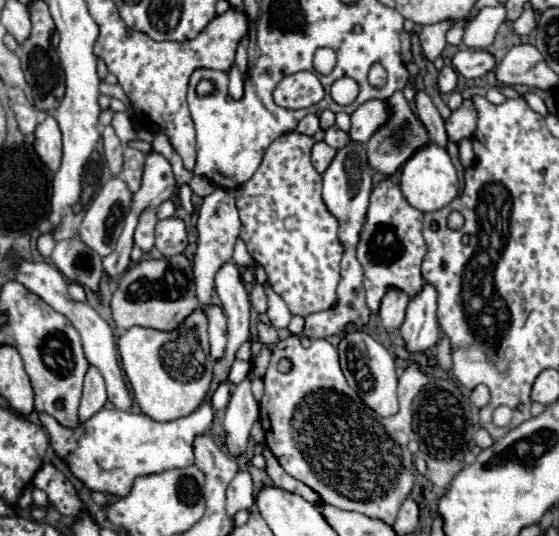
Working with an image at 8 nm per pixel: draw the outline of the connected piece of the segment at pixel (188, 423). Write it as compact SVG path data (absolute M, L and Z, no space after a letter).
M206 400L190 416L170 422L156 422L142 412L134 414L118 408L112 410L102 408L90 420L78 424L76 428L60 426L52 416L44 412L40 412L38 418L46 428L46 432L50 434L50 446L54 448L56 456L68 464L70 472L82 484L86 484L88 490L96 490L112 496L126 496L130 494L132 482L138 476L194 464L192 440L198 434L210 432L214 420L214 408L210 400Z

